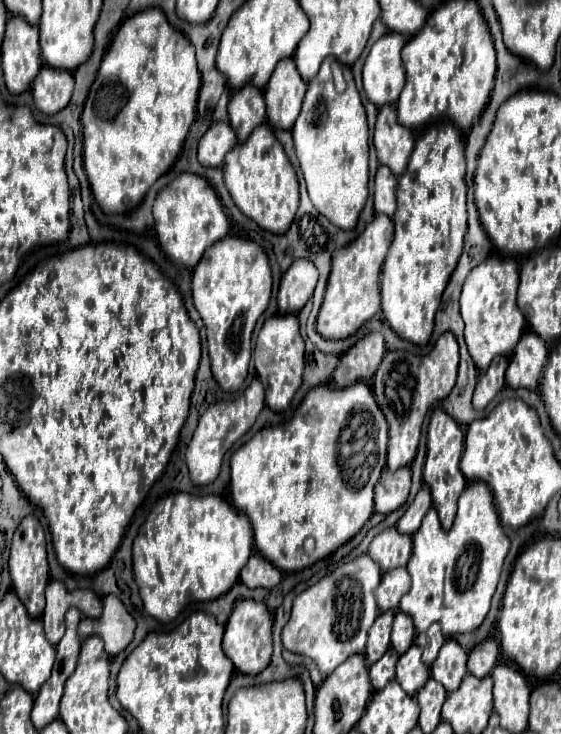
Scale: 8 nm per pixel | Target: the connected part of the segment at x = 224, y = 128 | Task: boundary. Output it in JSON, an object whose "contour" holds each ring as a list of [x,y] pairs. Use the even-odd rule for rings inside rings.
{"contour":[[[212,122],[198,144],[200,164],[220,168],[224,164],[226,152],[230,152],[236,146],[236,142],[238,138],[234,136],[234,130],[228,122]]]}

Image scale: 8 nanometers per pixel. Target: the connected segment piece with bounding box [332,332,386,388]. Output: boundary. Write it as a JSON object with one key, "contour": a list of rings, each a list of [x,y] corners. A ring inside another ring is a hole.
{"contour":[[[368,334],[360,338],[344,356],[334,370],[336,388],[346,388],[356,380],[370,380],[386,354],[386,342],[382,334]]]}

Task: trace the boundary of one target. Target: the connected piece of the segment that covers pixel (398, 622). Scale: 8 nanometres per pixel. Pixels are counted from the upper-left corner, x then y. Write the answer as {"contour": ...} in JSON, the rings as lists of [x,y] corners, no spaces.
{"contour":[[[398,612],[394,616],[394,626],[392,626],[392,648],[402,654],[406,652],[416,636],[416,628],[414,628],[414,620],[410,620],[410,616],[406,616],[404,612]]]}

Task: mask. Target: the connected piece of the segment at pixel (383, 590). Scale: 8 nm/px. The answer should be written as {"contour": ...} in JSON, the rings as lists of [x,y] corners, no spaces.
{"contour":[[[394,568],[390,572],[384,572],[382,582],[376,590],[376,600],[378,600],[380,612],[396,610],[400,598],[408,592],[408,588],[410,588],[410,576],[408,576],[406,568]]]}

